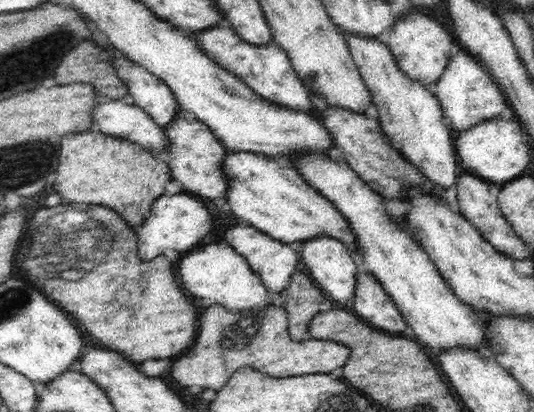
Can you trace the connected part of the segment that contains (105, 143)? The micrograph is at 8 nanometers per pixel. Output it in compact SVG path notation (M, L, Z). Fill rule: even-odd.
M95 130L87 132L71 132L61 139L60 159L56 171L56 180L53 190L63 196L60 205L69 205L69 202L81 204L101 204L117 211L129 227L139 227L150 214L153 202L166 193L166 186L172 182L170 169L161 155L156 155L143 146L129 142L113 135L103 134Z

